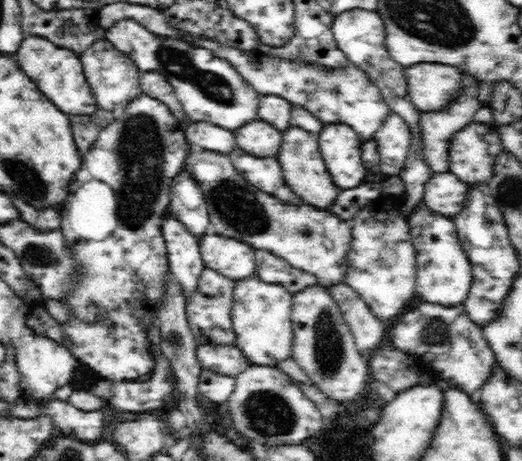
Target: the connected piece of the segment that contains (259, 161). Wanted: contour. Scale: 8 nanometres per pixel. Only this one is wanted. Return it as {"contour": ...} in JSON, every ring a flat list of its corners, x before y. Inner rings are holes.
{"contour":[[232,150,230,160,239,174,260,191,278,198,285,204,304,204,303,199,298,197,285,182,276,157,256,158,242,150]]}

